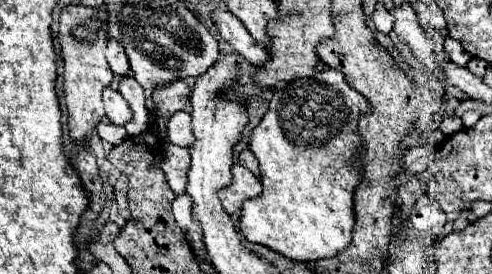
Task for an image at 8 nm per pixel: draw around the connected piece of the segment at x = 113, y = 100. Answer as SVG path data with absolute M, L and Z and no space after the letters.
M105 87L103 89L103 103L105 103L105 113L111 123L125 125L131 119L131 109L117 89Z

